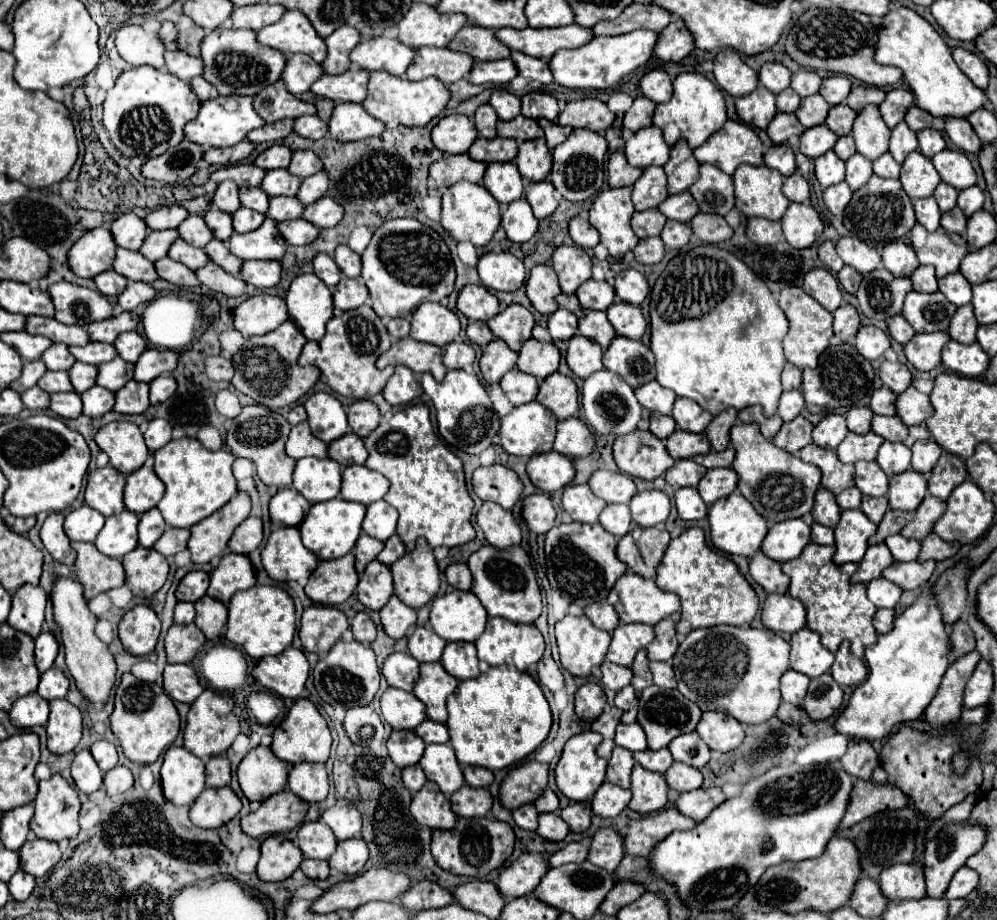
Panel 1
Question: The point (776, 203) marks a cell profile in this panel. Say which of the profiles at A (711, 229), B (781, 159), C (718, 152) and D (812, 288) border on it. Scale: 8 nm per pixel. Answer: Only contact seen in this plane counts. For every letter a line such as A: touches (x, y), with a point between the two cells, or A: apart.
A: apart
B: touches (774, 169)
C: touches (746, 164)
D: apart

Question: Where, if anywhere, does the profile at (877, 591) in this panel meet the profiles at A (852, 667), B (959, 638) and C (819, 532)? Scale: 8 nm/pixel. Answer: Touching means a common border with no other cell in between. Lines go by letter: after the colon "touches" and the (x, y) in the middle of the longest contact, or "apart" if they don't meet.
A: apart
B: apart
C: apart

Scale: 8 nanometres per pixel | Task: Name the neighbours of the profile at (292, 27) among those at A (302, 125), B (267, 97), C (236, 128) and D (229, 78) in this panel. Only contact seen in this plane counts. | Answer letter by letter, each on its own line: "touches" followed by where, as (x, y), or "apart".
A: apart
B: apart
C: apart
D: touches (268, 46)

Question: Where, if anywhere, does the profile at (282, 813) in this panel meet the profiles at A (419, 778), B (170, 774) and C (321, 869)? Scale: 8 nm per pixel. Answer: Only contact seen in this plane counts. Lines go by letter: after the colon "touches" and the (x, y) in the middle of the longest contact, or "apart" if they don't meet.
A: apart
B: apart
C: apart

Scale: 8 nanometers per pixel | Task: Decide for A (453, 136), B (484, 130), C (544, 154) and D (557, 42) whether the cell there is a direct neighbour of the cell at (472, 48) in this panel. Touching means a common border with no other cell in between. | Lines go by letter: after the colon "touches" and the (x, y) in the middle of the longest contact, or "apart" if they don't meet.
A: apart
B: apart
C: apart
D: touches (501, 42)

